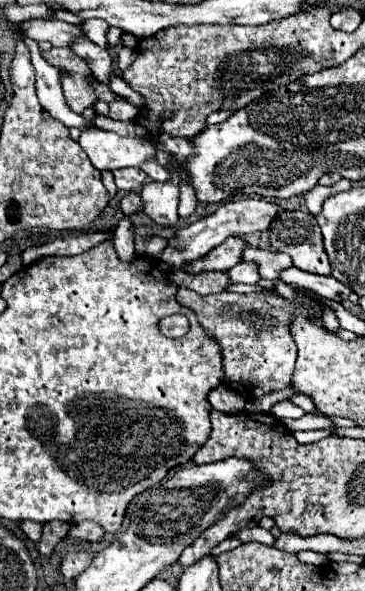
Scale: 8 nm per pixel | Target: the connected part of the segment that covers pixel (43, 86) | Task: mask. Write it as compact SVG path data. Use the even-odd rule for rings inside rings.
M28 38L20 40L20 42L24 42L26 48L30 50L32 66L36 70L36 94L38 94L42 108L46 108L52 118L56 118L58 122L62 122L68 128L72 128L72 126L80 128L80 130L90 128L92 122L86 122L82 114L72 112L64 104L64 94L62 94L62 86L60 86L60 72L42 58L38 42L28 40Z

